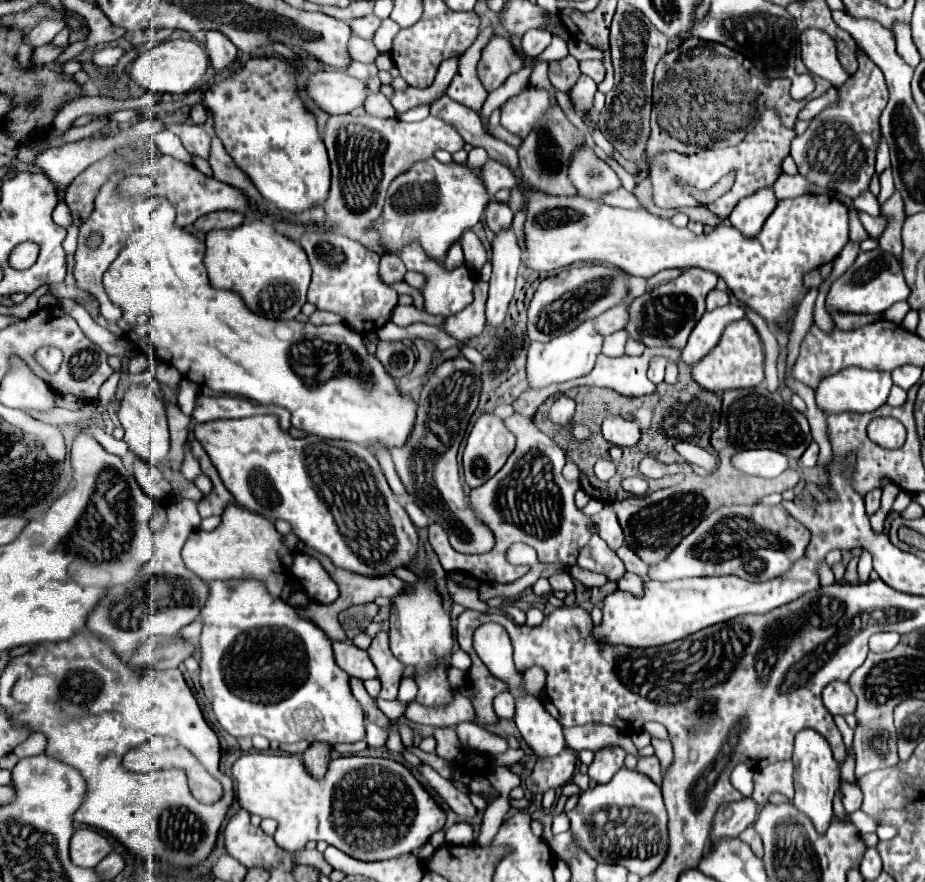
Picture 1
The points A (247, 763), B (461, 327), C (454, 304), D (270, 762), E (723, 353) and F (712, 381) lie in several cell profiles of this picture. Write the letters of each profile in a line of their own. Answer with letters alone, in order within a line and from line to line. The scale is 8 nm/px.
A D
B
C
E F

